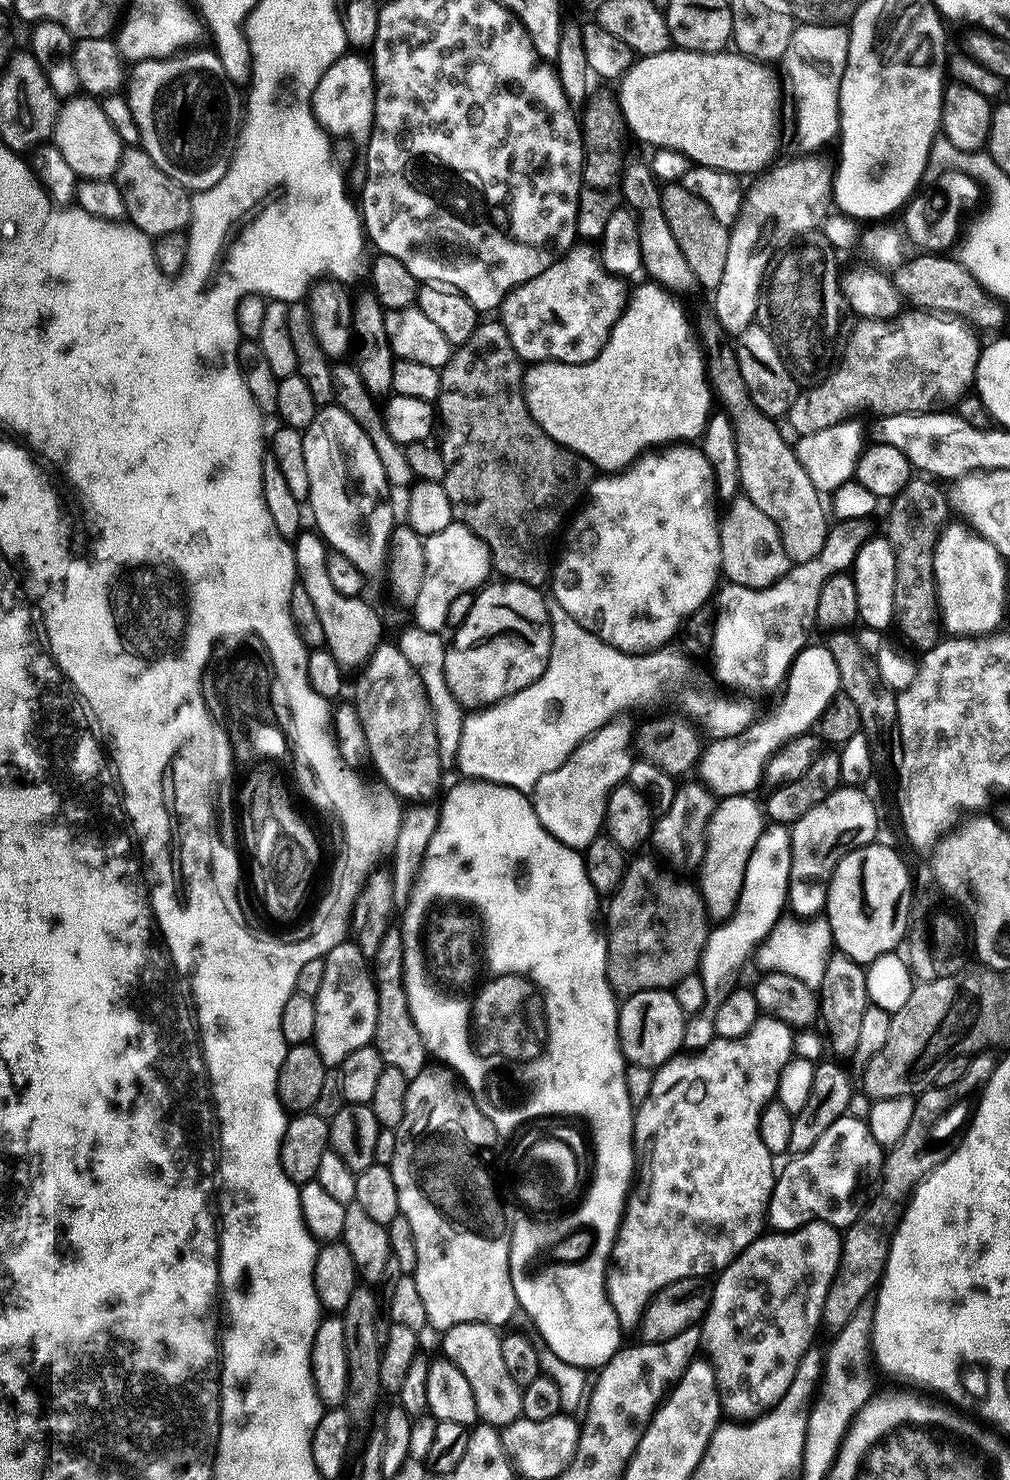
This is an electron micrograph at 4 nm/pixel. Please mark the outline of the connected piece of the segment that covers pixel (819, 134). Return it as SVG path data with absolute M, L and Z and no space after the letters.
M800 24L786 46L782 61L788 75L786 88L792 91L796 103L796 140L804 150L820 150L823 144L837 139L840 131L840 83L848 57L848 28Z

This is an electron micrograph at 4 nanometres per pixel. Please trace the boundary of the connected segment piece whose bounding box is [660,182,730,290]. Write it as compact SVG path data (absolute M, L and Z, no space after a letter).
M678 182L665 183L661 187L660 205L662 214L666 214L666 226L670 226L670 234L674 234L674 242L678 242L682 258L686 258L691 279L693 276L702 287L714 290L725 273L729 225L718 222L718 218L714 218L714 210Z

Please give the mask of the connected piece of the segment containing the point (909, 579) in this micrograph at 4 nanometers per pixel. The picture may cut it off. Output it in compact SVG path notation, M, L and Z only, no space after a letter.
M928 478L909 480L898 495L891 497L892 509L888 512L886 538L896 559L894 624L897 629L900 627L901 634L919 650L932 648L942 639L942 613L936 594L934 554L936 541L940 539L949 519L947 516L950 516L950 507L945 489L942 490L939 486L941 487L939 483Z

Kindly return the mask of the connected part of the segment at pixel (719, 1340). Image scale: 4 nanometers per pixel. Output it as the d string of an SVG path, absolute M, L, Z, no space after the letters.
M812 1220L793 1232L769 1231L741 1250L715 1277L710 1303L702 1321L702 1348L716 1372L720 1407L732 1418L755 1418L775 1406L790 1390L800 1359L813 1347L816 1327L823 1321L822 1306L839 1270L841 1229Z

